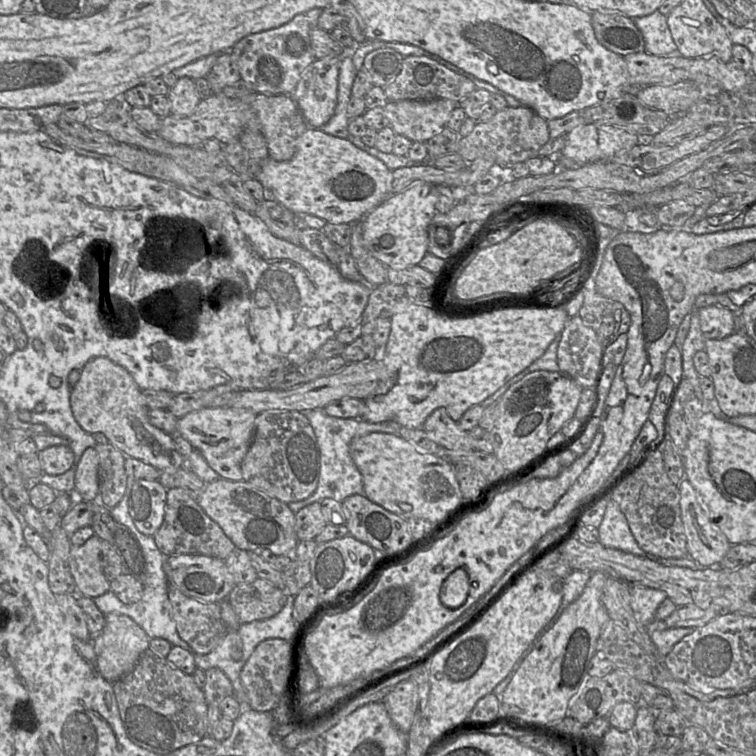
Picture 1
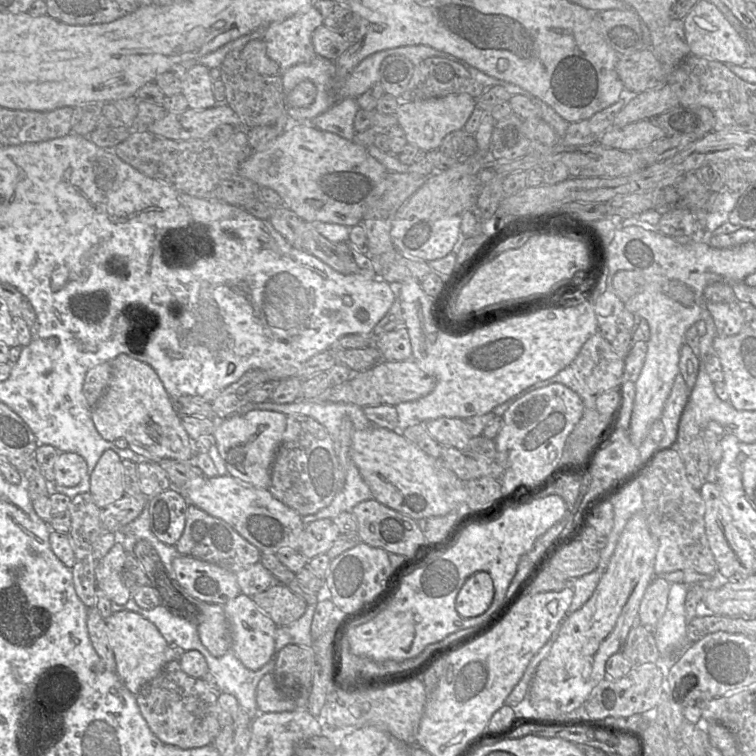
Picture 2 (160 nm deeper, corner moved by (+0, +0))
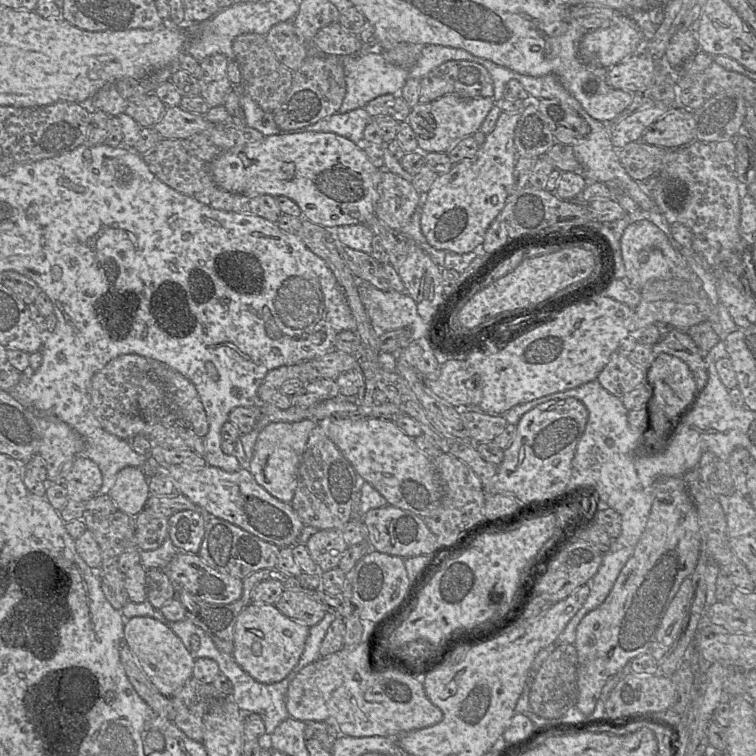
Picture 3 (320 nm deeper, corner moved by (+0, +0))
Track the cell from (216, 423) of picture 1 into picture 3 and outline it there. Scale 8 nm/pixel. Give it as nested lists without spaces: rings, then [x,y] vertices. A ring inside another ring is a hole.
[[[305,419],[297,422],[272,422],[263,427],[257,437],[248,469],[256,482],[274,498],[291,503],[297,488],[297,473],[309,436],[319,424]]]

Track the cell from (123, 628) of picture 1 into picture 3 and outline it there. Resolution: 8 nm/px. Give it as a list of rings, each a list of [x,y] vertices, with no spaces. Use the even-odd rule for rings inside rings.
[[[151,617],[126,619],[123,643],[139,659],[151,683],[166,697],[176,694],[192,677],[195,659],[168,624]]]

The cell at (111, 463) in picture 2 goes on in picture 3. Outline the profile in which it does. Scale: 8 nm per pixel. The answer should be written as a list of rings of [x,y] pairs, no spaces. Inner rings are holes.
[[[124,467],[116,476],[108,495],[123,512],[136,516],[146,507],[151,494],[148,475],[138,467]]]

